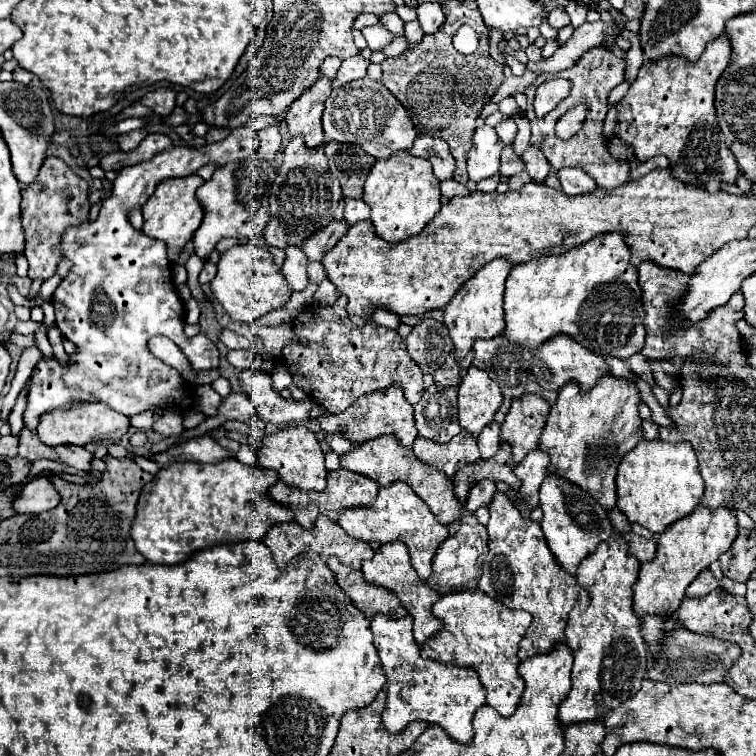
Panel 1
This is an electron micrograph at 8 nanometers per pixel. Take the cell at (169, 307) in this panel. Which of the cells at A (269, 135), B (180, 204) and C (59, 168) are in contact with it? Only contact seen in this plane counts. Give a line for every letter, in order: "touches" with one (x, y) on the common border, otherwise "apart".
A: touches (259, 144)
B: touches (162, 241)
C: touches (64, 232)

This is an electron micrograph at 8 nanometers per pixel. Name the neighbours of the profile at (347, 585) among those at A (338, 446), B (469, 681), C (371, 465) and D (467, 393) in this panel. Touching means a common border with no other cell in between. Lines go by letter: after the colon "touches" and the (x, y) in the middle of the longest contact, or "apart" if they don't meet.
A: apart
B: touches (388, 616)
C: apart
D: apart

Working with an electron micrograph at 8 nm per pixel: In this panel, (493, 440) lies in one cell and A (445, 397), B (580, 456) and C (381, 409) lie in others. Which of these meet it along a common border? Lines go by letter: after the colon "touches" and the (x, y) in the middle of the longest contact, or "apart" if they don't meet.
A: apart
B: apart
C: apart

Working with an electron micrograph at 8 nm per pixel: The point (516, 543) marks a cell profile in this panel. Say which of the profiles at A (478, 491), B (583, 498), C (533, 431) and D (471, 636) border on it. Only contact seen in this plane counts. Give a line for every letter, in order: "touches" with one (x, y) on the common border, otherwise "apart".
A: touches (492, 496)
B: touches (553, 553)
C: apart
D: touches (512, 609)

